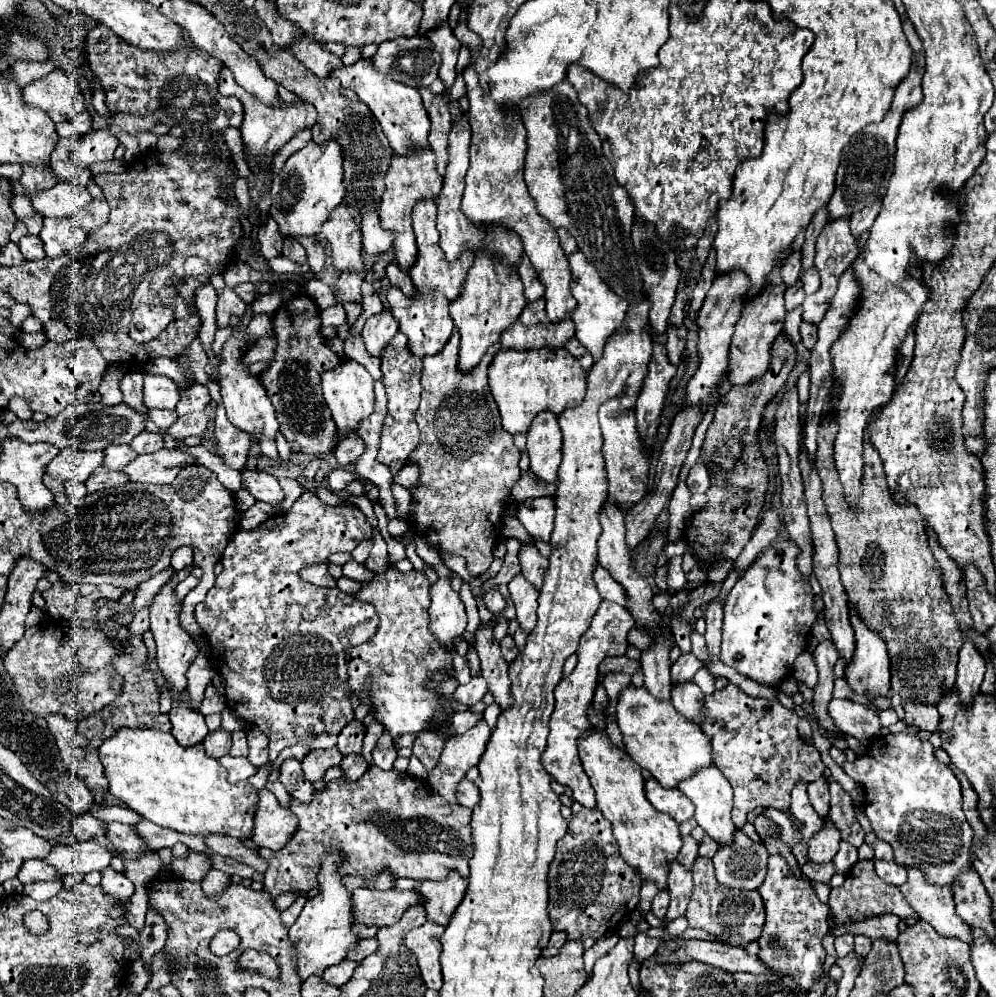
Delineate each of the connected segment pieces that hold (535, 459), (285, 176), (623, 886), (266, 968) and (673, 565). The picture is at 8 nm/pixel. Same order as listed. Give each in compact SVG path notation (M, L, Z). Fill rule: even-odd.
M541 412L535 416L527 434L527 454L533 474L545 482L555 482L561 464L561 430L555 414Z
M309 142L299 152L291 154L281 174L271 184L271 210L269 216L279 224L279 234L285 238L317 236L323 222L343 202L343 154L337 142L325 142L321 146Z
M579 802L571 806L569 826L565 836L557 842L547 878L549 916L567 916L569 940L579 940L585 948L591 948L597 938L615 932L639 902L641 878L619 856L619 846L609 822L597 808L585 808Z
M247 950L247 952L239 958L239 964L241 964L243 968L251 968L251 970L257 970L257 972L267 974L267 976L277 976L277 974L279 974L275 960L273 960L269 954L265 954L265 952Z
M673 556L673 558L669 560L667 586L669 586L669 590L673 590L673 592L681 592L683 586L685 586L685 582L687 582L687 576L685 576L685 572L681 570L681 556Z

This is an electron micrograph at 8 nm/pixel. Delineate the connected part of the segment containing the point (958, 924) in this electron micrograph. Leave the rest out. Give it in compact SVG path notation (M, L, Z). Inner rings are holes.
M909 868L909 880L899 890L911 908L927 920L937 934L961 938L969 946L973 944L971 928L955 914L955 902L949 886L927 884L919 870Z

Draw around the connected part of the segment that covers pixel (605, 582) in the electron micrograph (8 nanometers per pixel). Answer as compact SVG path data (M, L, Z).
M601 564L595 566L593 580L595 580L595 586L597 586L603 600L611 600L611 602L617 602L621 606L627 606L625 588L617 580L613 580L613 576Z

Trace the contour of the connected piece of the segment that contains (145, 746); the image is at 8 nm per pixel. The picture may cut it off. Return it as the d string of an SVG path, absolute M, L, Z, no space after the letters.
M121 728L113 736L105 738L97 750L99 760L105 768L105 778L109 780L111 796L115 796L121 804L129 806L137 814L141 814L145 820L193 836L225 834L239 840L251 838L257 790L253 790L249 782L229 784L225 770L219 766L217 760L205 754L203 744L183 748L177 744L171 732L161 732L153 728Z

